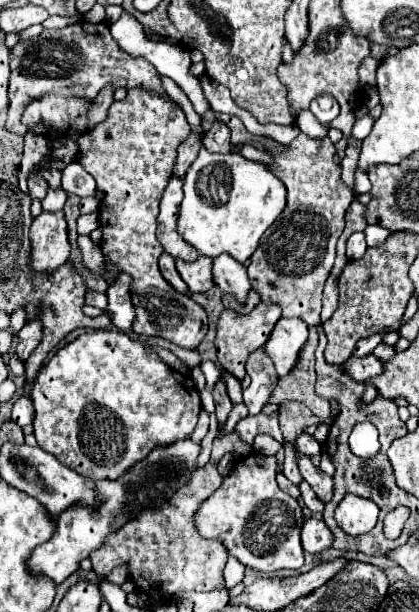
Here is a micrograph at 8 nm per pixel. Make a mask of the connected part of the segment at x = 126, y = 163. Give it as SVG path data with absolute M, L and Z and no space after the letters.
M131 89L127 93L125 101L115 101L109 107L107 119L103 123L99 123L91 133L85 133L77 139L77 145L79 145L83 169L95 177L97 189L103 191L103 199L99 205L99 223L101 223L101 231L103 231L101 251L105 255L103 279L107 279L107 283L113 283L119 273L127 273L133 279L131 289L129 289L133 307L135 307L133 331L139 335L165 337L171 343L185 347L185 349L197 349L197 345L203 341L203 337L207 333L207 315L199 303L195 303L187 295L173 291L171 285L163 279L163 275L157 267L157 261L159 261L163 249L155 237L159 201L169 183L171 169L177 159L177 147L187 137L189 137L189 123L179 105L163 101L161 97L155 97L147 91Z

